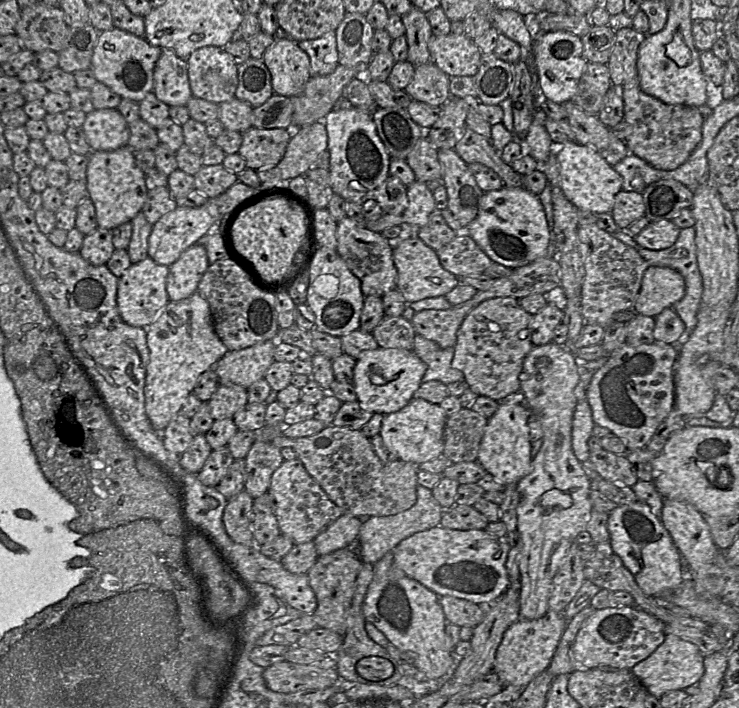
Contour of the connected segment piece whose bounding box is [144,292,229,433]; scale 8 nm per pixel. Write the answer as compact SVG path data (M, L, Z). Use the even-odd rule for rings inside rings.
M198 292L179 301L169 300L156 320L147 327L146 332L149 363L146 368L144 387L145 410L153 428L162 433L193 392L199 377L208 369L213 368L229 350L214 330L209 304Z

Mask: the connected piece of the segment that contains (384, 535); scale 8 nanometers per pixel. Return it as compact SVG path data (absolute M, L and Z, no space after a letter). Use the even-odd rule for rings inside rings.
M418 484L417 500L410 509L392 516L360 517L362 525L353 548L358 550L358 556L363 563L374 565L402 540L439 526L444 511L433 497L432 490Z

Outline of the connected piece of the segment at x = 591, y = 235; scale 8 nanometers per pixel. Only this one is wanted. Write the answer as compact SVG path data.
M596 224L579 225L577 233L585 266L581 291L582 315L586 323L607 327L613 322L615 313L634 309L642 278L649 264L635 248Z

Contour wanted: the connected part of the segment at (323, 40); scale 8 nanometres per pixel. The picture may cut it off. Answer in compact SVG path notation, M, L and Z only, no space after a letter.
M330 31L317 39L297 42L309 56L311 76L329 75L339 65L336 31Z

